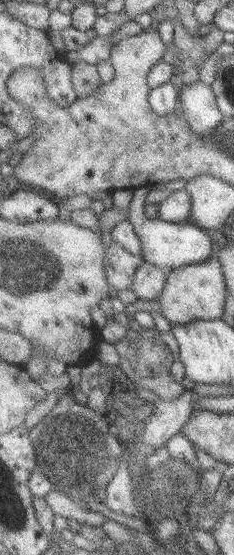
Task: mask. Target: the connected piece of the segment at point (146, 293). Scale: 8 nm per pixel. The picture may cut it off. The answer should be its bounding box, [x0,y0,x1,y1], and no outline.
[132,260,170,301]

